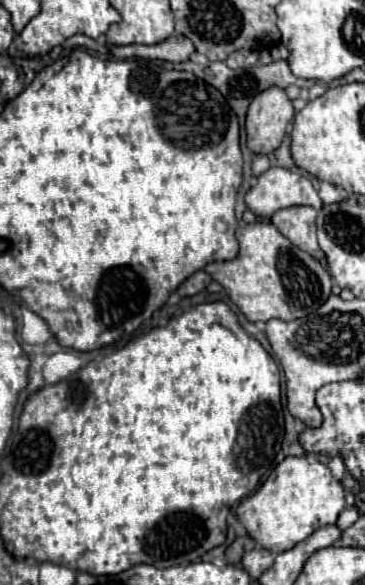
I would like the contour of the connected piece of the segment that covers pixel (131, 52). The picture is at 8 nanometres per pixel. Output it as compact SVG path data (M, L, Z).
M176 35L156 45L112 47L112 55L116 59L140 57L140 59L160 59L160 61L170 61L170 63L182 63L182 61L188 61L192 53L194 53L194 45L190 43L190 39L180 39Z

